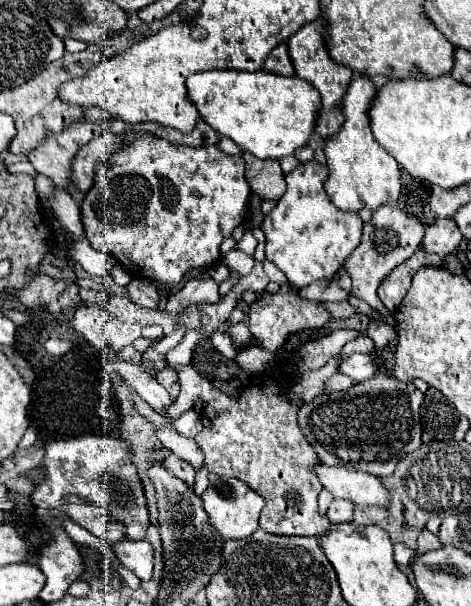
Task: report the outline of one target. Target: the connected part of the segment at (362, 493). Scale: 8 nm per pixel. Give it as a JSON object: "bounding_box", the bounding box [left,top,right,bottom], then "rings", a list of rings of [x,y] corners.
{"bounding_box":[315,464,391,506],"rings":[[[325,464],[317,466],[315,474],[335,498],[349,500],[357,506],[389,506],[391,490],[377,476],[345,468],[329,468]]]}

